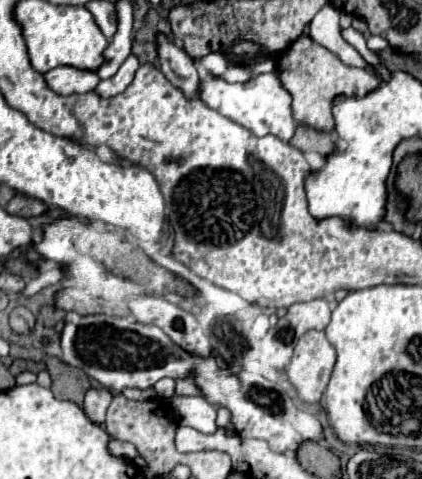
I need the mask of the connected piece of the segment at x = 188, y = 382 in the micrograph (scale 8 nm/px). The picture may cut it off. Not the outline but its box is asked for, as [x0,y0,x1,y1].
[175,372,201,396]

